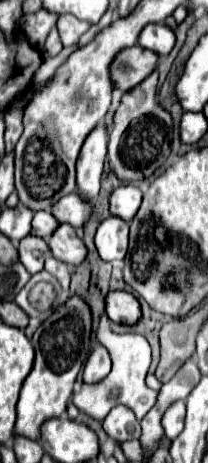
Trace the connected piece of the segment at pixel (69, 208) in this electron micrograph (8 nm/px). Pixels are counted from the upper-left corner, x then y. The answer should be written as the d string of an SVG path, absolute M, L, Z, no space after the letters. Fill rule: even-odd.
M68 194L64 198L60 198L58 202L54 202L52 206L52 214L58 222L68 222L70 226L78 228L84 226L84 222L90 218L90 204L82 204L76 194Z

